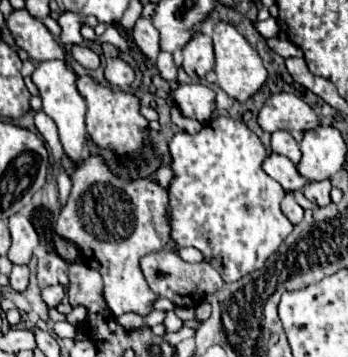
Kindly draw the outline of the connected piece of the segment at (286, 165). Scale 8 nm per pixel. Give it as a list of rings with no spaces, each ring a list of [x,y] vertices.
[[[270,155],[262,167],[272,179],[276,179],[284,187],[284,191],[294,193],[306,185],[306,179],[298,173],[296,165],[282,155]]]

